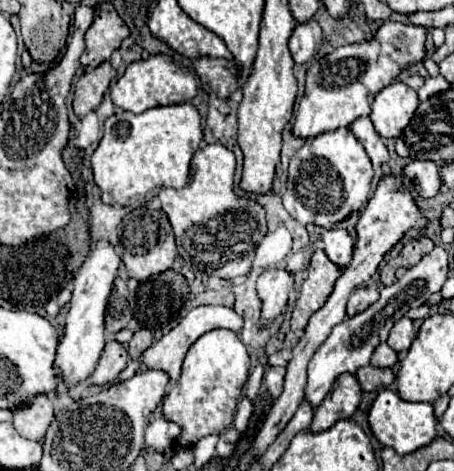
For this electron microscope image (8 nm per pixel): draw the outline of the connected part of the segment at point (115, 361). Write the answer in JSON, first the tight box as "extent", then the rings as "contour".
{"extent":[91,341,129,385],"contour":[[[107,341],[105,349],[101,353],[101,359],[99,359],[99,363],[91,375],[91,381],[95,385],[111,383],[125,369],[127,361],[129,361],[127,349],[119,341]]]}

